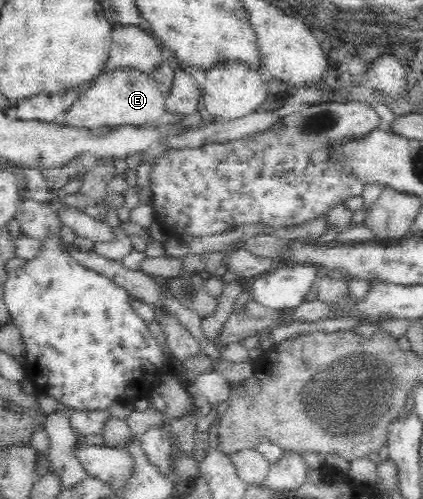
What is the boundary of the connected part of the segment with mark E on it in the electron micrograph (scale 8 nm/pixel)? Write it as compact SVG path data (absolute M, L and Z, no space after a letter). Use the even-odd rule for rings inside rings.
M124 68L104 73L95 84L84 89L66 113L69 128L94 131L100 129L152 128L156 129L160 117L166 114L166 95L159 88L153 74Z

